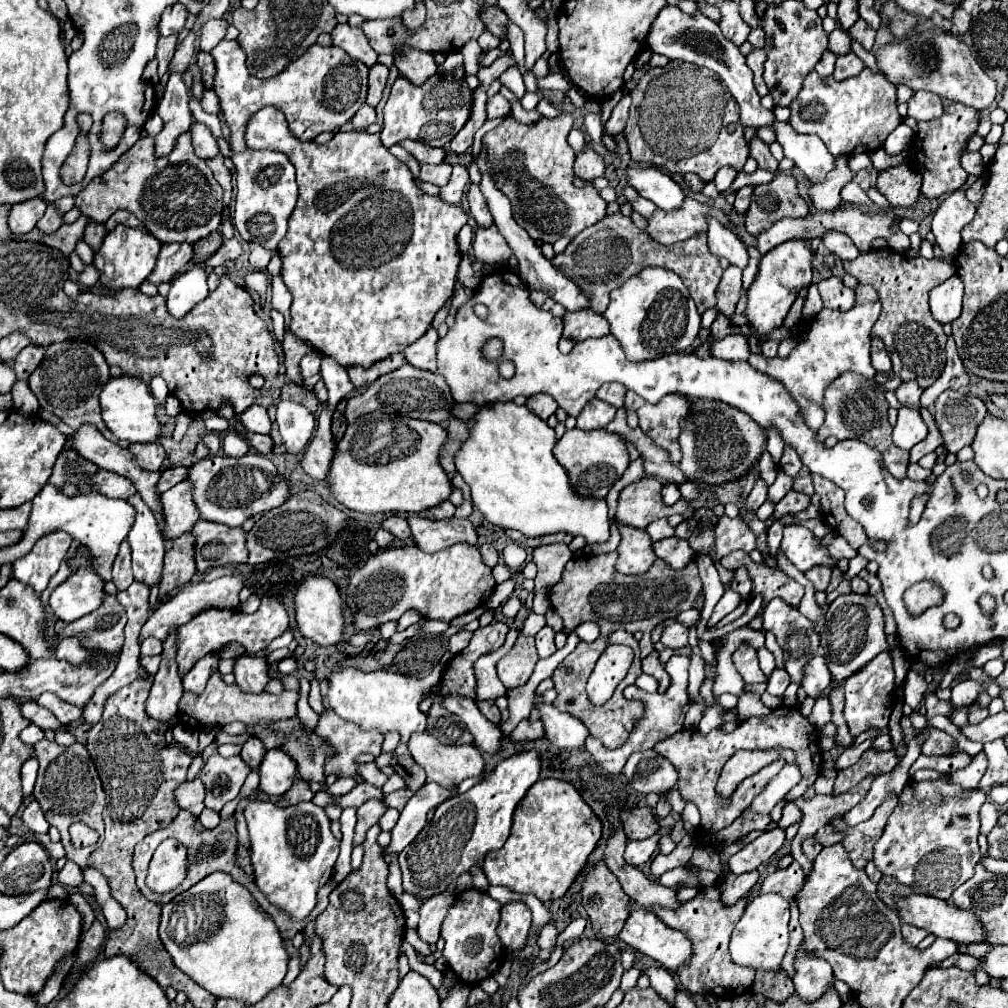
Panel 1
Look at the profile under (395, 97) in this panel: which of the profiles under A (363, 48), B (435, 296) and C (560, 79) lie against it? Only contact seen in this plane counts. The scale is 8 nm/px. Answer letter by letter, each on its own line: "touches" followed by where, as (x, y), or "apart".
A: apart
B: touches (382, 142)
C: apart

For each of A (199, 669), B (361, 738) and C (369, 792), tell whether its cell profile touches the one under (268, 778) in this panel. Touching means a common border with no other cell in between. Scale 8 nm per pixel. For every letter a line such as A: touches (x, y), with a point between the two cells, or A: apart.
A: apart
B: apart
C: apart

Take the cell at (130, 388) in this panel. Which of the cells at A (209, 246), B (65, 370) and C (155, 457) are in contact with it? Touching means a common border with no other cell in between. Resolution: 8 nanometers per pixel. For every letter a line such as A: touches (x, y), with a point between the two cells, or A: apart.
A: apart
B: touches (104, 420)
C: touches (143, 443)

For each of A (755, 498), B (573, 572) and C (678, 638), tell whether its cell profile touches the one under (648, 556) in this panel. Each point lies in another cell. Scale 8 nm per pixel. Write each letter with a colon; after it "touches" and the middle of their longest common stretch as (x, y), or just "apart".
A: apart
B: touches (630, 574)
C: apart

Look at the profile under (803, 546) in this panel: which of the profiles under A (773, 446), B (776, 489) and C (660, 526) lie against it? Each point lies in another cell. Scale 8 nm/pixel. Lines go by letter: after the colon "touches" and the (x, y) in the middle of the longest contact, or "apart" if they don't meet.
A: apart
B: apart
C: apart

